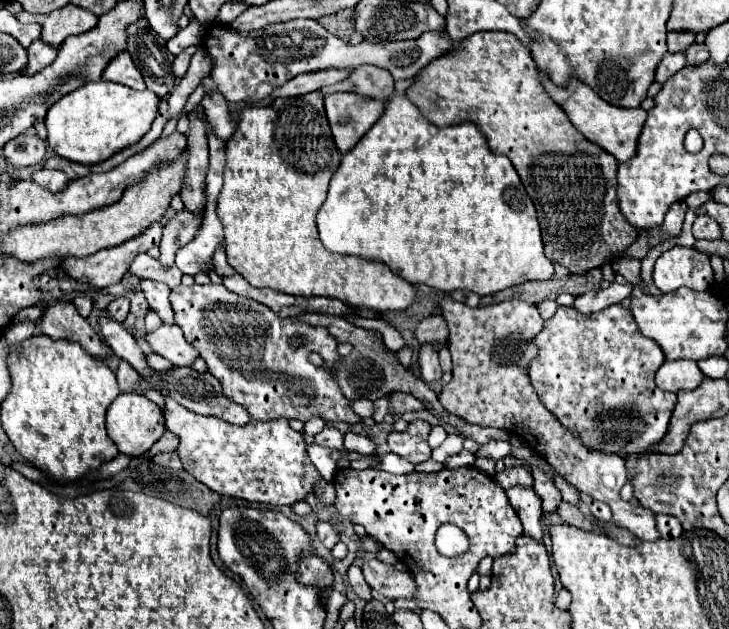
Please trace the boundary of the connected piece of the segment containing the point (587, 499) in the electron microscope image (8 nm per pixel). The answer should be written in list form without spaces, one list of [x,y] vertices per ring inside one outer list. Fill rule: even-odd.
[[[580,493],[580,498],[588,505],[592,515],[598,520],[609,522],[612,519],[612,511],[605,503],[592,499],[592,497],[584,493]]]

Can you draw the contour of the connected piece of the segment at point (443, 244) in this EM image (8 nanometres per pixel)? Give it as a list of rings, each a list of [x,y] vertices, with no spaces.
[[[394,95],[386,103],[386,109],[384,109],[382,117],[356,143],[356,147],[350,149],[344,155],[344,161],[340,163],[338,171],[334,173],[334,177],[330,181],[328,197],[326,197],[324,205],[318,211],[316,223],[318,223],[318,231],[320,231],[320,241],[322,241],[322,245],[328,251],[342,253],[342,255],[354,255],[354,257],[362,257],[362,259],[368,259],[368,261],[380,261],[380,263],[388,265],[396,275],[404,277],[406,281],[410,281],[414,285],[424,283],[428,287],[434,287],[438,291],[444,291],[444,293],[466,290],[478,293],[478,295],[490,295],[490,293],[502,291],[506,287],[520,285],[524,281],[544,281],[544,279],[552,279],[552,275],[554,275],[554,265],[544,255],[542,235],[540,235],[540,225],[538,225],[538,219],[536,219],[534,203],[528,197],[528,193],[526,193],[526,189],[524,189],[524,185],[522,185],[516,169],[512,167],[510,159],[506,155],[492,153],[490,147],[488,147],[488,143],[486,143],[486,139],[484,139],[484,135],[476,129],[476,125],[472,125],[468,121],[456,123],[456,125],[446,127],[446,129],[432,127],[420,115],[418,107],[412,105],[402,95]]]

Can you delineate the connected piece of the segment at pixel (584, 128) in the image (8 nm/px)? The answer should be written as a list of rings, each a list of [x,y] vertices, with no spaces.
[[[538,71],[538,77],[540,77],[540,83],[542,83],[544,91],[564,109],[564,113],[568,115],[568,119],[574,123],[574,127],[578,127],[578,131],[582,135],[586,135],[586,139],[590,139],[592,143],[596,143],[602,149],[606,149],[618,161],[628,161],[636,153],[636,141],[638,141],[640,129],[642,129],[642,125],[646,121],[646,111],[642,107],[638,107],[638,109],[620,109],[620,107],[614,107],[614,105],[606,103],[604,99],[600,99],[592,91],[592,87],[588,87],[586,83],[582,83],[576,77],[568,79],[564,87],[556,85],[548,77],[548,73],[544,73],[544,71]]]

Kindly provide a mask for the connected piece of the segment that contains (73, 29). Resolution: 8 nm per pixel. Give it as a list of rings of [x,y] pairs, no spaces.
[[[72,3],[48,15],[30,15],[22,11],[16,17],[18,21],[36,21],[42,27],[42,35],[40,35],[42,41],[52,43],[54,47],[58,47],[70,35],[80,35],[94,29],[98,23],[98,17],[94,13],[88,13],[86,9]]]

